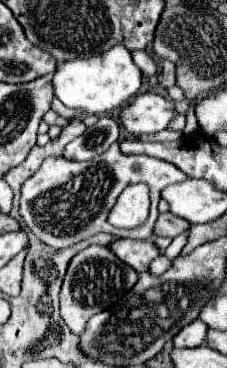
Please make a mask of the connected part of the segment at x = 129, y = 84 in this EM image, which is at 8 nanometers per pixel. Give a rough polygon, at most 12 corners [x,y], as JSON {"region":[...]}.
{"region":[[130,51],[58,65],[54,95],[108,113],[142,85]]}

